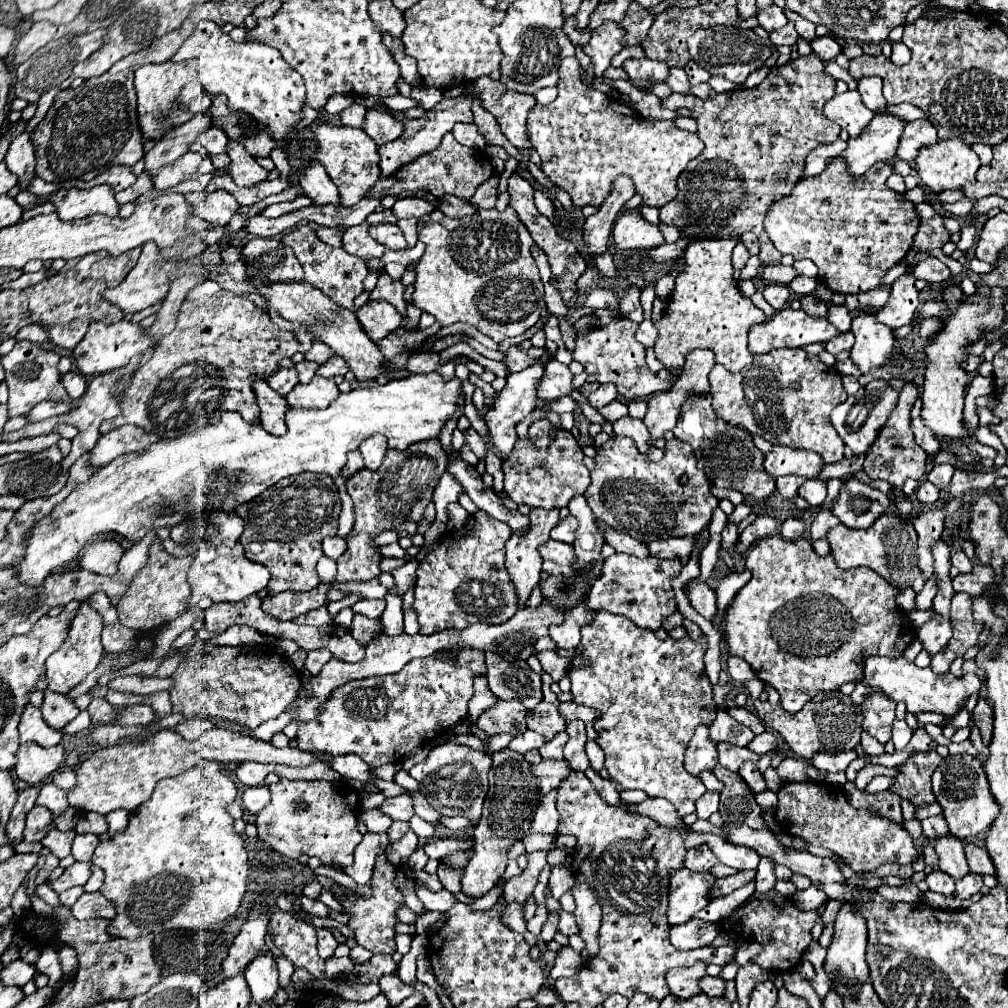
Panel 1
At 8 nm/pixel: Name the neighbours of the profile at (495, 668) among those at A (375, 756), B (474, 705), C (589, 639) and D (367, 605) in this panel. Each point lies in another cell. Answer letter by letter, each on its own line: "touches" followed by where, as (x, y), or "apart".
A: touches (485, 663)
B: touches (489, 688)
C: apart
D: apart

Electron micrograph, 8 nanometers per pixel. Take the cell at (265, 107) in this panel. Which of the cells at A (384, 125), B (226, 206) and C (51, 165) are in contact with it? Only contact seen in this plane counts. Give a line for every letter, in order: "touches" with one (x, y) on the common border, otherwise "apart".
A: apart
B: apart
C: touches (180, 45)

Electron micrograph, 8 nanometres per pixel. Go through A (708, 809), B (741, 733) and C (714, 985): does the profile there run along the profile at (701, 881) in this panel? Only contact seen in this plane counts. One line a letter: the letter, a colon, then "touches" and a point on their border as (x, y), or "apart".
A: apart
B: apart
C: apart

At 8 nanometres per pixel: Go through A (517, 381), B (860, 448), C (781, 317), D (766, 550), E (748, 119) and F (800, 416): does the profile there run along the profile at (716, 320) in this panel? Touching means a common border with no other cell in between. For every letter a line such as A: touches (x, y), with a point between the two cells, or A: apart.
A: apart
B: apart
C: touches (749, 332)
D: apart
E: touches (714, 238)
F: touches (735, 372)

